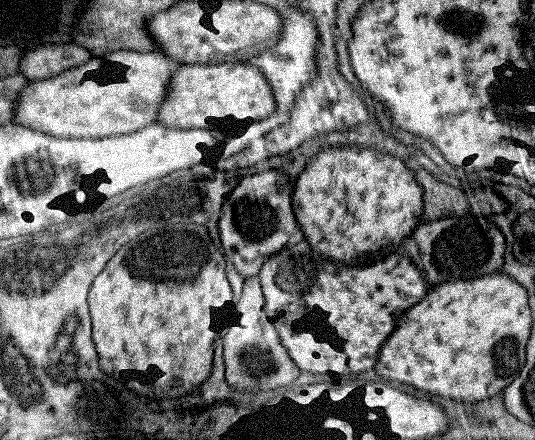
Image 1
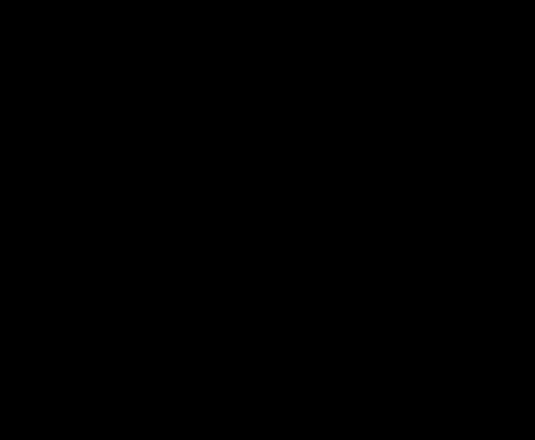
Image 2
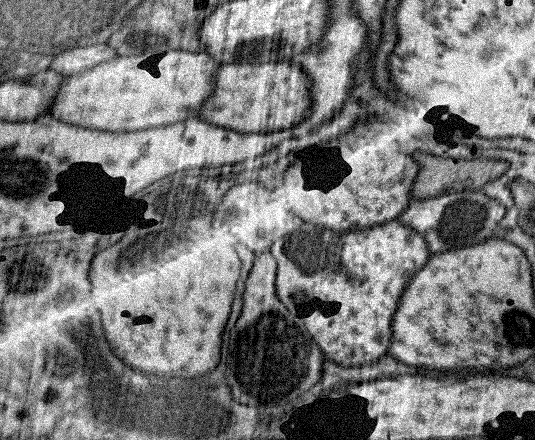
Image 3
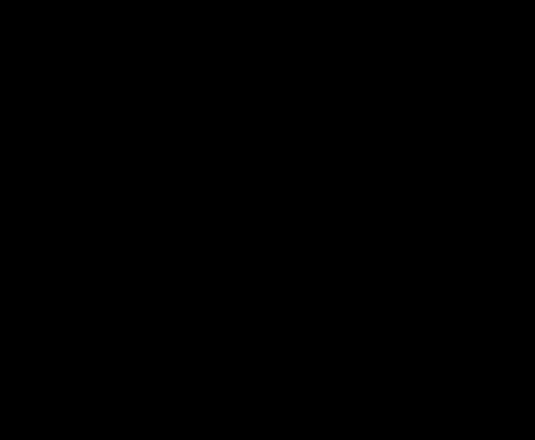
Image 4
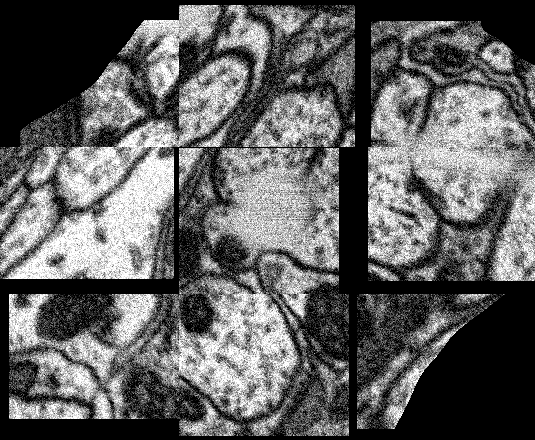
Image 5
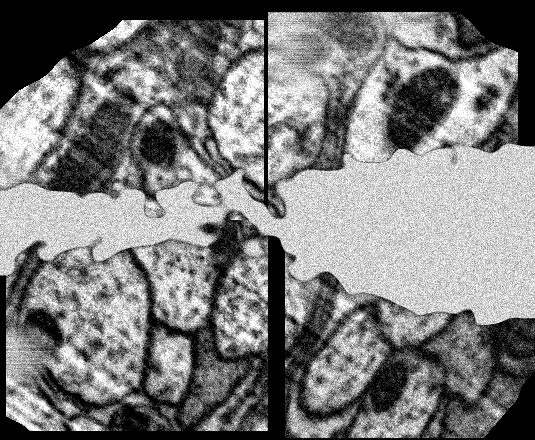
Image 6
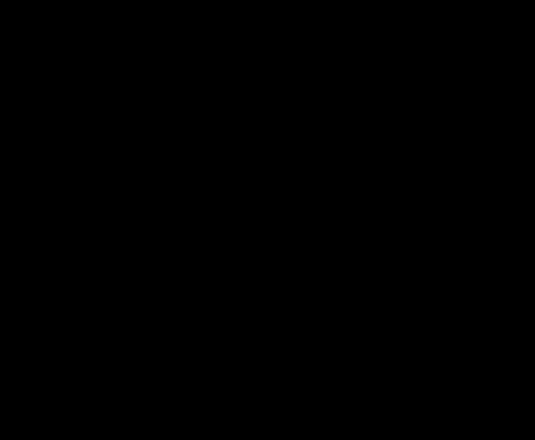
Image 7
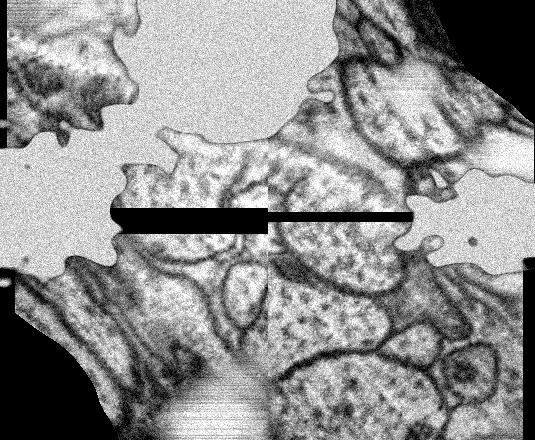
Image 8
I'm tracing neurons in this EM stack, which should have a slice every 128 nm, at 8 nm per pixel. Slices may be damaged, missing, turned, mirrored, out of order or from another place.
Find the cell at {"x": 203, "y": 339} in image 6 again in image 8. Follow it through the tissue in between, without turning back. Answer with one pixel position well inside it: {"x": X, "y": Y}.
{"x": 418, "y": 299}

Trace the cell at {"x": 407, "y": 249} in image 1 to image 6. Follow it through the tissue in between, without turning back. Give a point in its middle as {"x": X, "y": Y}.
{"x": 168, "y": 370}

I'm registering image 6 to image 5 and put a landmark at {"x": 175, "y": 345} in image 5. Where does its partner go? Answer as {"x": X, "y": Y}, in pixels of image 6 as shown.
{"x": 333, "y": 82}

